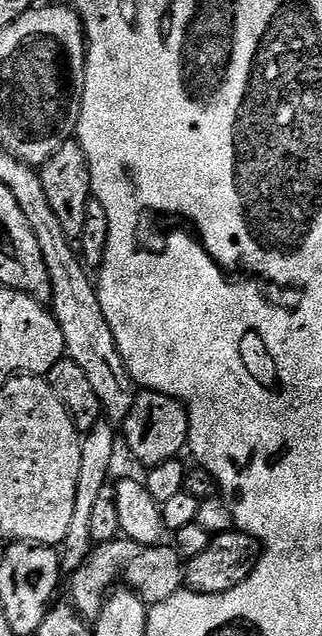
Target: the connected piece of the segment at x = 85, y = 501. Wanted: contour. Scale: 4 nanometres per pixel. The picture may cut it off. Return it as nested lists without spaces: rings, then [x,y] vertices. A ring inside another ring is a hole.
[[[108,422],[96,424],[81,441],[81,453],[79,454],[79,486],[75,486],[75,514],[71,517],[71,526],[67,530],[67,538],[60,549],[61,571],[72,574],[83,566],[87,554],[94,548],[91,538],[91,513],[95,502],[103,491],[103,486],[110,483],[109,471],[113,468],[113,459],[117,456],[117,444],[119,448],[119,436],[115,433],[114,425]]]

